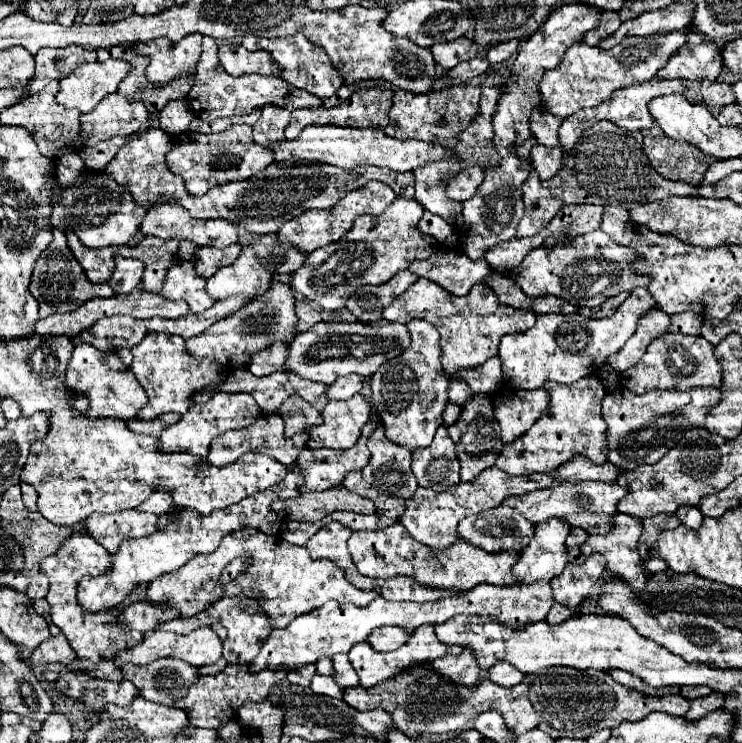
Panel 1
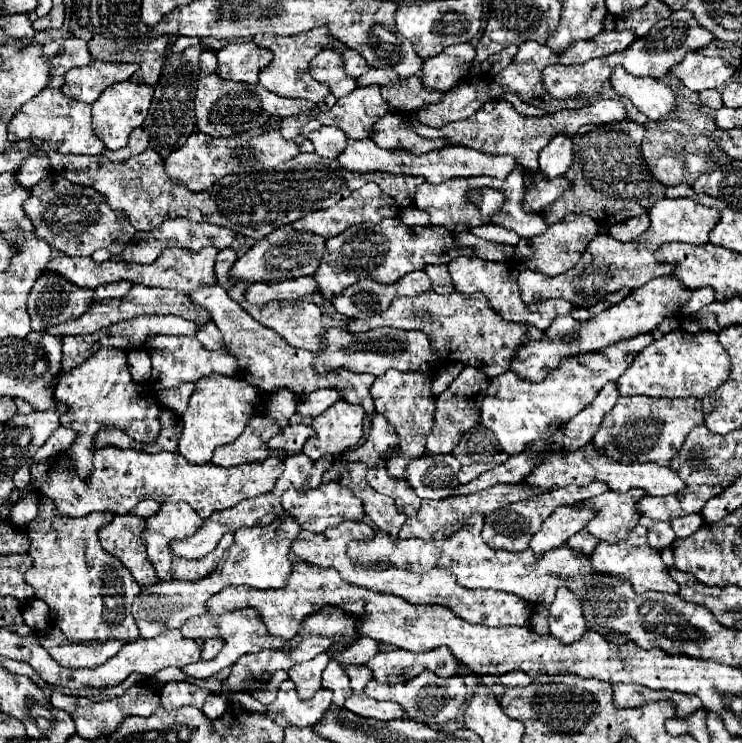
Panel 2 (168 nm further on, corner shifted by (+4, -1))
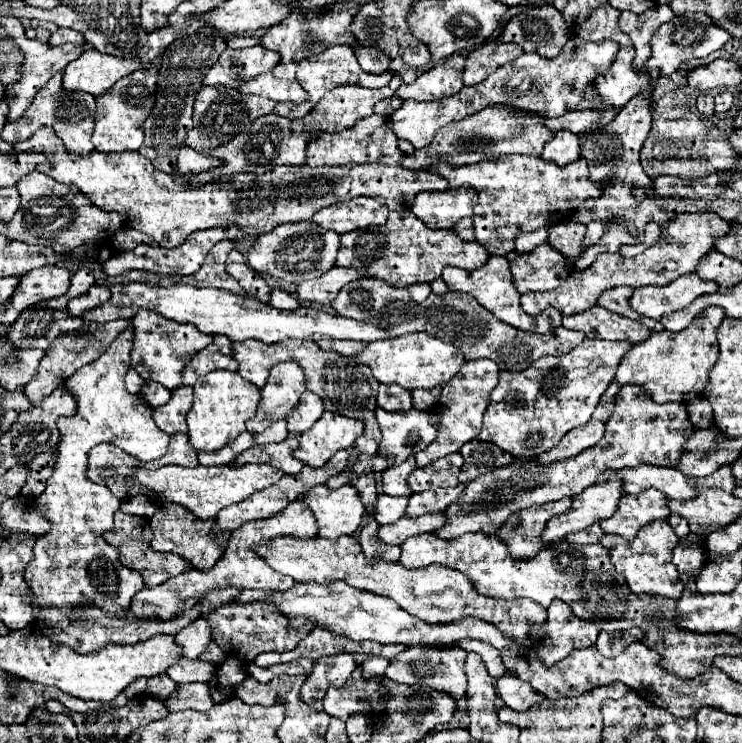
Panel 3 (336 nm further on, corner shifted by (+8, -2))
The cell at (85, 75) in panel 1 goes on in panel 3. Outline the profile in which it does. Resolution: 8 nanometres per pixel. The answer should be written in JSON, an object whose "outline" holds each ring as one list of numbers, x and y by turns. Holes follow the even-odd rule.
{"outline":[[88,47,76,61,64,69,64,87,68,91,84,91,94,97,110,89,120,77,130,75,140,67,140,59,124,59,116,55,104,55,94,47]]}

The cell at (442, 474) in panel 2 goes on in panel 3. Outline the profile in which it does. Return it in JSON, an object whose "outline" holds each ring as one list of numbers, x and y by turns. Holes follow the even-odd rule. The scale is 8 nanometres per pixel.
{"outline":[[460,453,446,455,432,465,414,469,412,475,408,477,408,483,414,493,422,493,422,491,436,489,436,487,456,487,460,483,458,473,462,469,462,463,464,461]]}

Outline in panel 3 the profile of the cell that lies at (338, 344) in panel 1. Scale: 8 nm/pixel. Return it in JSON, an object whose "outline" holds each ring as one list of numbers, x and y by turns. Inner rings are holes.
{"outline":[[410,333,400,335,400,339,386,339,368,343,364,351,356,355,360,363,368,365,374,371,374,377,380,383,396,383,408,391,412,389,436,389,444,387,454,375,460,373,462,365,466,363,462,351,452,345,444,343,442,339,430,335,430,333]]}

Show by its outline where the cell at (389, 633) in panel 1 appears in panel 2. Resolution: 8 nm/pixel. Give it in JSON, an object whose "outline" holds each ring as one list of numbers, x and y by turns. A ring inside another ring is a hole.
{"outline":[[360,636,352,646,348,646,348,650,344,650,344,654,340,654,340,658,334,658,334,660,344,666,350,666,350,664,360,666,372,660,378,652,380,652,380,642,368,636]]}

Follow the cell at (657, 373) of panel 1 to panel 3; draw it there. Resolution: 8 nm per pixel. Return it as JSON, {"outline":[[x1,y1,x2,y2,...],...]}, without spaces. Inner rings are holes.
{"outline":[[706,307,680,333,672,331,652,333,648,341,632,345,628,349,628,353,622,357,618,365,616,381,620,385,632,383,644,387,656,403,668,403,668,401,690,403,692,399,702,395,708,383,708,371,712,369,712,363,716,363,718,355,716,329,724,317,726,313,722,307]]}

